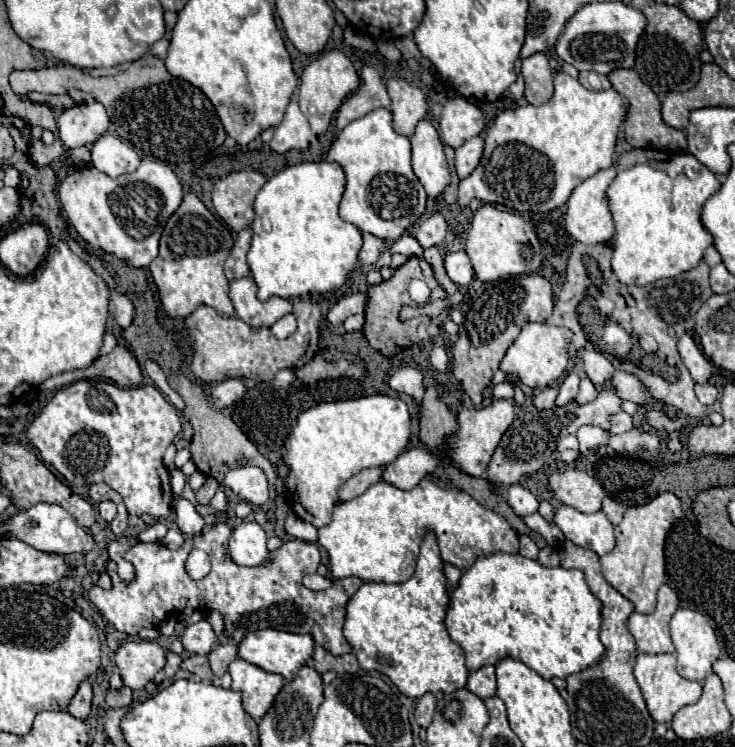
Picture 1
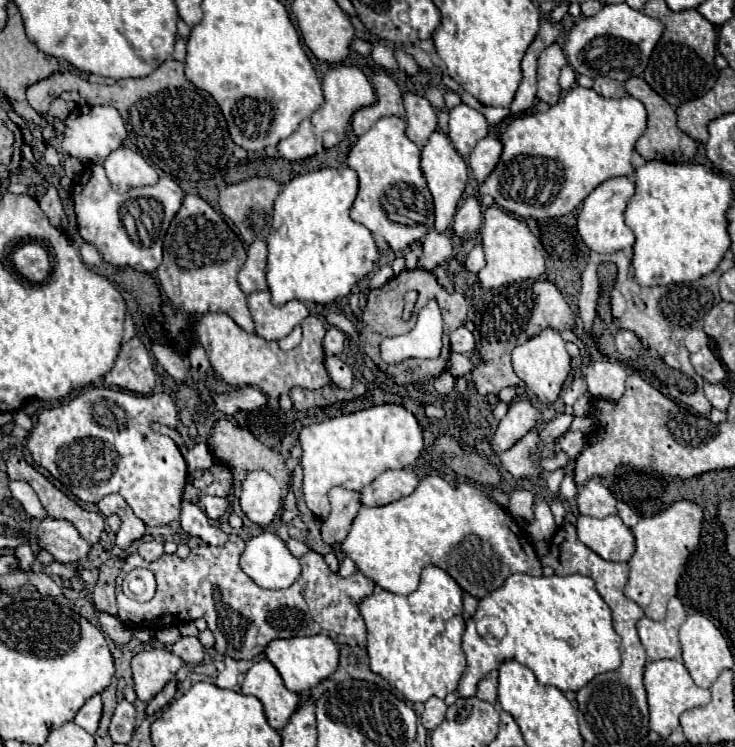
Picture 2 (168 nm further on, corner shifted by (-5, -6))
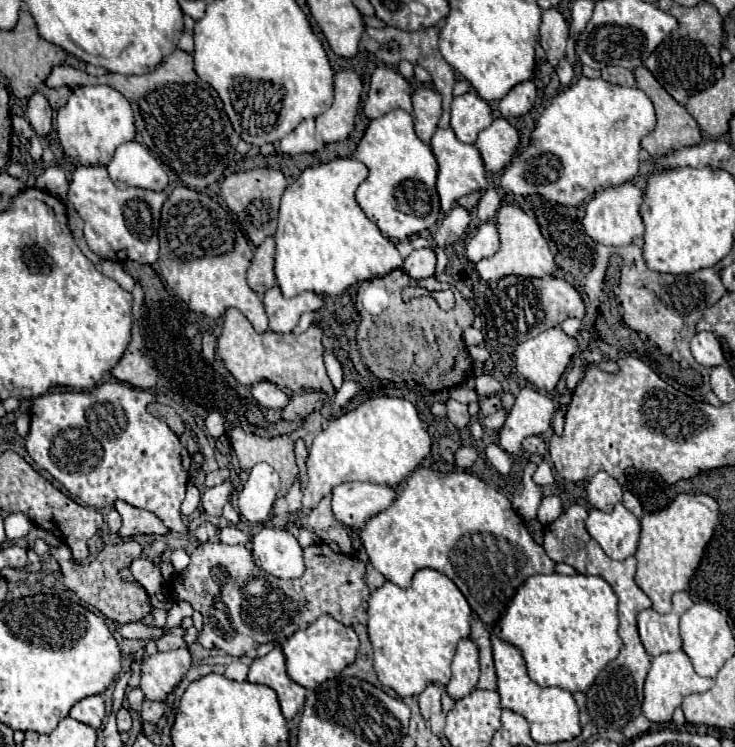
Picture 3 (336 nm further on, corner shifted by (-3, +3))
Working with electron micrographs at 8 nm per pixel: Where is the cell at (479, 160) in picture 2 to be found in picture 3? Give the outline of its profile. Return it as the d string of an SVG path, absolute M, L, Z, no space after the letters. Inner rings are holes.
M504 117L496 119L490 127L486 127L476 141L484 165L490 173L500 173L512 159L514 151L520 143L520 131L510 125Z

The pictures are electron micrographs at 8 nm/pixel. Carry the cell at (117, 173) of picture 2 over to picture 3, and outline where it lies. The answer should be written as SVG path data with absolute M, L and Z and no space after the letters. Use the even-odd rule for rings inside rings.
M136 141L120 145L106 169L118 189L140 187L150 191L164 191L168 187L168 175L162 163L156 161L148 149Z

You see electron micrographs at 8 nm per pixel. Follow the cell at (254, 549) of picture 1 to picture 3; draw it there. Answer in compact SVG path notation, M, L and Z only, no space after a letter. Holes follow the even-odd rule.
M262 527L252 537L254 563L280 579L294 579L304 573L302 547L286 529Z

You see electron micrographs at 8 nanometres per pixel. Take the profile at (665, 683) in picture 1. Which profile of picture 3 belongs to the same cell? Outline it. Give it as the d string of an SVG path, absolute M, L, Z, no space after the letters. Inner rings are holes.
M684 651L664 653L664 655L658 655L658 657L652 657L652 667L648 671L646 685L644 685L642 713L646 715L646 719L650 719L654 723L668 723L668 721L672 721L674 709L680 707L680 703L686 695L708 691L712 685L714 685L714 679L700 677L694 671L694 667L692 667L692 663L690 663L690 659Z

